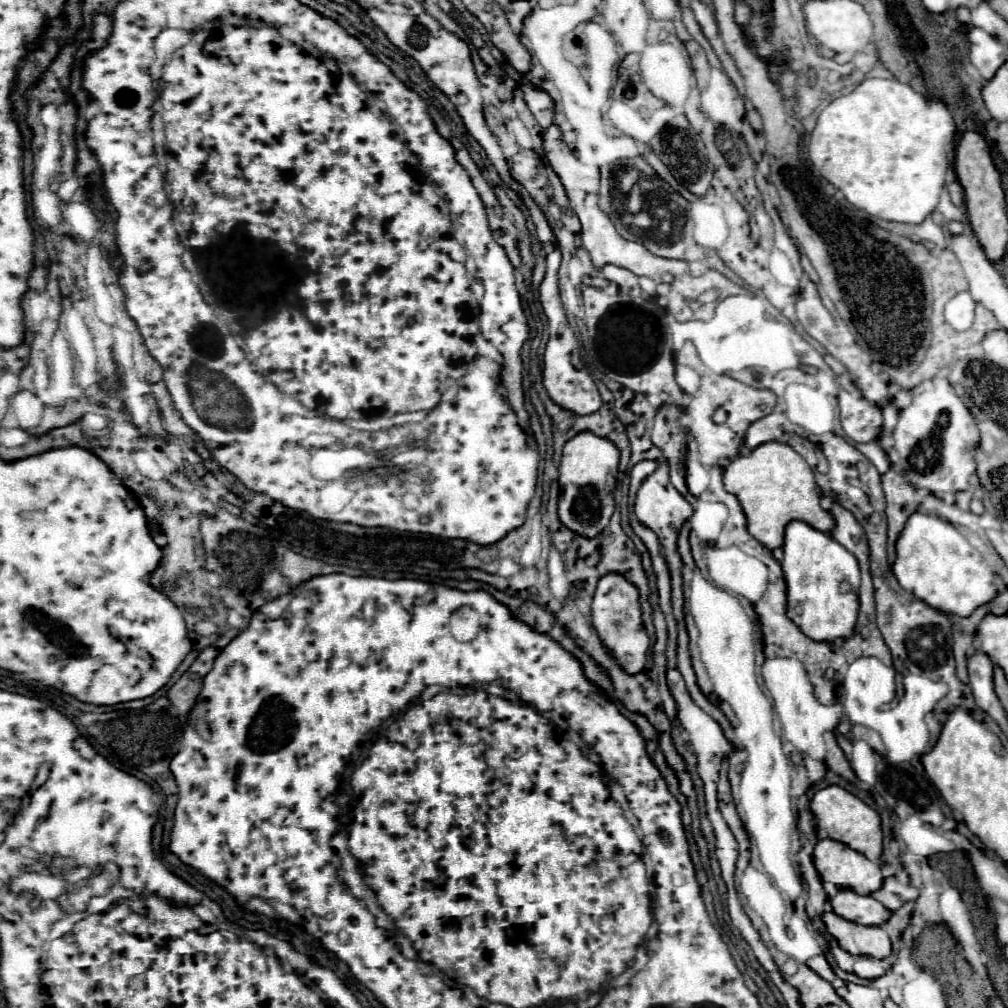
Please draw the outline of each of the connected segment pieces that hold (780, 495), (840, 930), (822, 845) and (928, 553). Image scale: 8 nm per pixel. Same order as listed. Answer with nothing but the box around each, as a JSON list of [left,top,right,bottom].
[[723,442,833,550],[821,910,891,958],[813,840,883,894],[893,512,997,616]]

